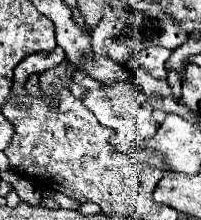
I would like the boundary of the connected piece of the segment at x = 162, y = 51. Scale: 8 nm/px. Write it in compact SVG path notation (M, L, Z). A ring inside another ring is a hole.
M150 47L150 49L144 49L140 55L136 55L130 67L144 67L156 79L166 79L164 63L168 57L170 57L170 51L166 47Z

